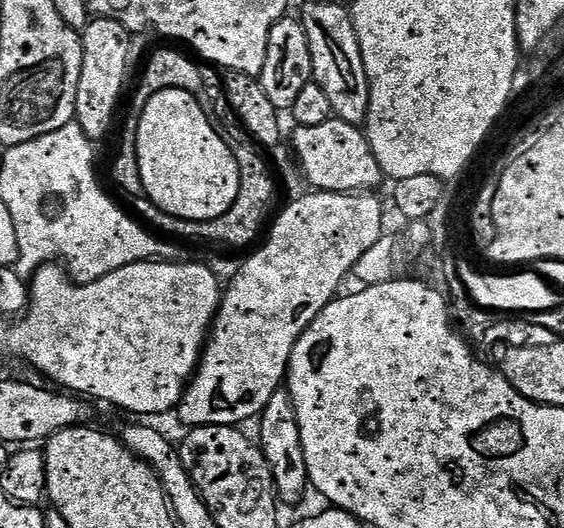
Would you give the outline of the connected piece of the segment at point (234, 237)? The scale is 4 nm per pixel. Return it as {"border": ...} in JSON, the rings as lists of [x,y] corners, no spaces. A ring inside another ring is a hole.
{"border":[[[223,93],[221,97],[199,97],[198,103],[202,107],[202,111],[206,111],[210,123],[216,128],[221,139],[232,148],[232,154],[240,168],[238,199],[234,199],[234,203],[230,207],[230,211],[226,211],[226,215],[222,215],[213,221],[183,221],[177,217],[172,217],[168,213],[163,213],[157,205],[153,205],[147,199],[140,199],[135,202],[135,205],[137,204],[137,211],[135,210],[135,212],[149,226],[157,225],[157,227],[152,227],[159,230],[161,234],[171,235],[173,238],[189,237],[192,241],[209,241],[212,245],[229,245],[232,249],[244,249],[247,245],[252,244],[252,246],[255,246],[261,240],[262,234],[274,213],[272,200],[276,197],[276,181],[272,178],[272,173],[268,170],[263,155],[256,153],[260,151],[258,151],[243,125],[240,124],[240,120],[236,118],[236,113],[230,107],[226,95]],[[260,232],[262,232],[261,237]],[[168,233],[173,233],[173,235]]]}

